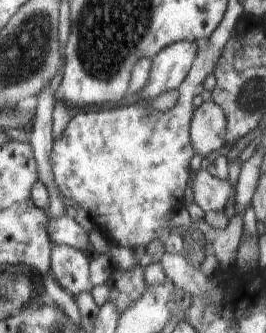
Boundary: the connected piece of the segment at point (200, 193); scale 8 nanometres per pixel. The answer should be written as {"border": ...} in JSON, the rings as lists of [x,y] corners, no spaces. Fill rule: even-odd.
{"border":[[[198,170],[192,181],[193,202],[205,212],[223,210],[231,193],[230,183],[219,181],[208,170]]]}

